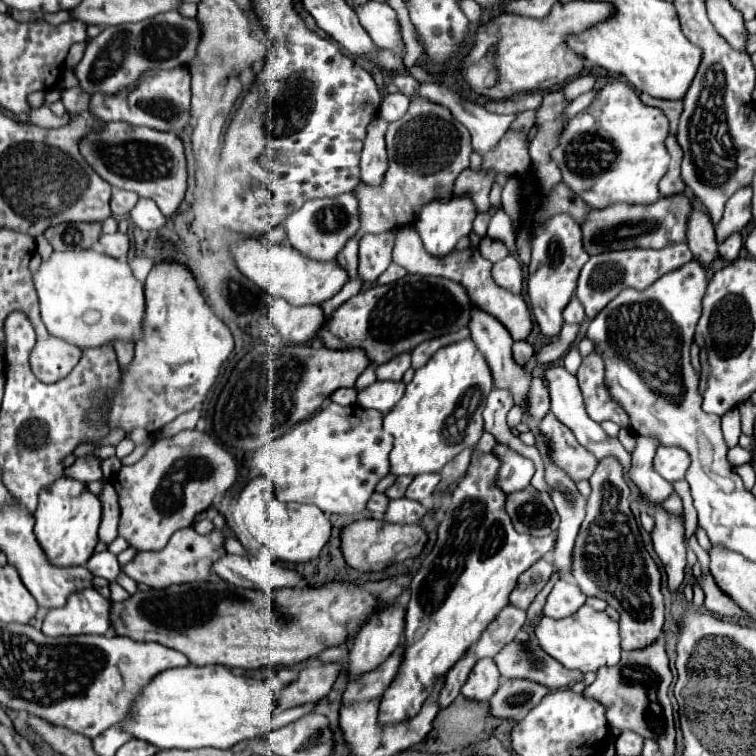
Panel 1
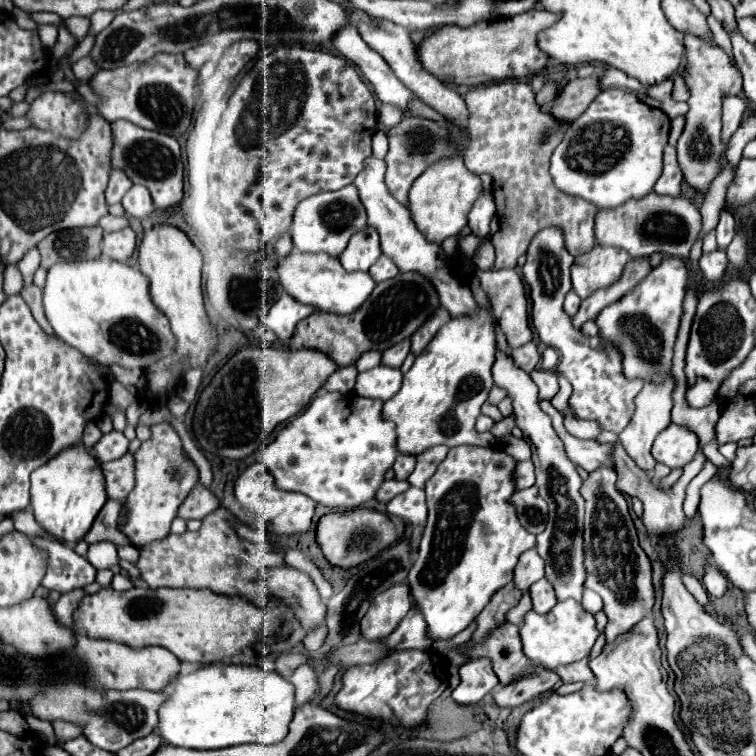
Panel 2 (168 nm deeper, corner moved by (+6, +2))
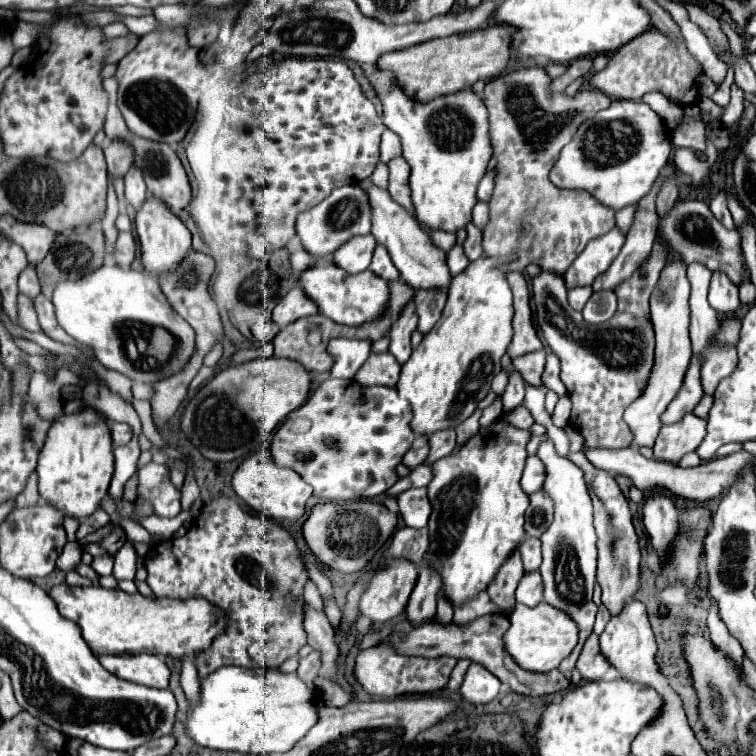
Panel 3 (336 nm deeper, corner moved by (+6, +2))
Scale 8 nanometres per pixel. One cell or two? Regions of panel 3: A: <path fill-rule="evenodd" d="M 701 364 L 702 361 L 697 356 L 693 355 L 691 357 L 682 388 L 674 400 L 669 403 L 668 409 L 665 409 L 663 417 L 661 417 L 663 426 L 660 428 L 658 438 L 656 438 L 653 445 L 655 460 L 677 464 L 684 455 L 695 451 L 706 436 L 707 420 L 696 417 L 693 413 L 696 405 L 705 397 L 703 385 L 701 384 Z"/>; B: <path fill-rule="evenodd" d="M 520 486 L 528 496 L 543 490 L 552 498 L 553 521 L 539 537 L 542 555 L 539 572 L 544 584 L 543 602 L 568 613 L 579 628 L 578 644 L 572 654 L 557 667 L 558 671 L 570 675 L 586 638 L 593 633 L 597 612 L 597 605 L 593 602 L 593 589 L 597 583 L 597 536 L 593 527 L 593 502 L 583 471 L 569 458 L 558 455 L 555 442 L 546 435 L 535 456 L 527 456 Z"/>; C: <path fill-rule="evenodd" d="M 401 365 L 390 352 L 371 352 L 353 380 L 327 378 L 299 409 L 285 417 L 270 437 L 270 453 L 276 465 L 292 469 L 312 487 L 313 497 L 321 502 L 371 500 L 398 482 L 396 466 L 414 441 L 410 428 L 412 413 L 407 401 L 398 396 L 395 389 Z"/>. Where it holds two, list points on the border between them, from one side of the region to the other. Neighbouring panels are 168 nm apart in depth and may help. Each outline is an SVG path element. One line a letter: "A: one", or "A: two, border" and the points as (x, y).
A: two, border (692, 412), (688, 412), (676, 422), (663, 424)
B: two, border (534, 456), (543, 465), (542, 489)
C: two, border (353, 380), (362, 385), (379, 384), (394, 388)

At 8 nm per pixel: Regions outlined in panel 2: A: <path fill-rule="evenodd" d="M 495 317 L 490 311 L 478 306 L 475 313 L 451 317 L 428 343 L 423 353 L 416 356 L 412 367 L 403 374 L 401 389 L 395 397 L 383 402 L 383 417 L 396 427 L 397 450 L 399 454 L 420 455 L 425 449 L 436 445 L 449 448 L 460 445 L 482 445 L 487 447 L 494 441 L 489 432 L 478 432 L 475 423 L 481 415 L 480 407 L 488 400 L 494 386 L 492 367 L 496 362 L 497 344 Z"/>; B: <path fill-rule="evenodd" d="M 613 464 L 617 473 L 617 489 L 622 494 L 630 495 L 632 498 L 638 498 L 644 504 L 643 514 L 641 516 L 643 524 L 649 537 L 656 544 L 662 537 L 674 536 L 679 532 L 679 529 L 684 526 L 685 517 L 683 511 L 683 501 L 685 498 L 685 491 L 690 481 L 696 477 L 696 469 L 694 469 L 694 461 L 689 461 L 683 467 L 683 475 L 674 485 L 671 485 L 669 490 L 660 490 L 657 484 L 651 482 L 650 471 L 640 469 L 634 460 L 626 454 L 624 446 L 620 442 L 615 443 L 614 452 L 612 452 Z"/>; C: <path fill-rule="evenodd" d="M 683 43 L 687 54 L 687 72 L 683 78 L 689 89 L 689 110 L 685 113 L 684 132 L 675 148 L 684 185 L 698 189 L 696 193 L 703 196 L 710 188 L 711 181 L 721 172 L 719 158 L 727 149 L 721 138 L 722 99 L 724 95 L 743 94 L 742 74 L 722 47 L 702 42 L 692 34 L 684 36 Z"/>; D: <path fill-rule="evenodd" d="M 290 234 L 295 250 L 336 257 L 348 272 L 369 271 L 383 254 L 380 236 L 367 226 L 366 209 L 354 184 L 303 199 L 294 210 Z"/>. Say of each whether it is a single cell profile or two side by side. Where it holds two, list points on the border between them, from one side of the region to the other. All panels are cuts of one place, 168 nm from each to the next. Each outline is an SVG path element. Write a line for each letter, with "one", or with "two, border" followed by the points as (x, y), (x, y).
A: one
B: one
C: one
D: two, border (367, 226), (350, 238), (337, 258)

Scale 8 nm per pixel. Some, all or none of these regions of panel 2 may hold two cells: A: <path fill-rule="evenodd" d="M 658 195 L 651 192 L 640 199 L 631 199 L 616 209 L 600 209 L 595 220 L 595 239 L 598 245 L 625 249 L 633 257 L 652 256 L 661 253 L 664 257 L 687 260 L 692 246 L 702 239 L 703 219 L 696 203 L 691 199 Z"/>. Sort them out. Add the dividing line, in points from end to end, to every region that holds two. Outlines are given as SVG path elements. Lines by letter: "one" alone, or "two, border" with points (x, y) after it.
A: one

